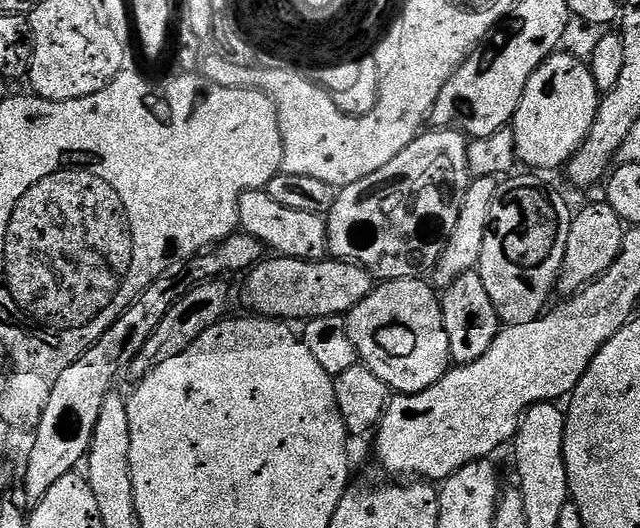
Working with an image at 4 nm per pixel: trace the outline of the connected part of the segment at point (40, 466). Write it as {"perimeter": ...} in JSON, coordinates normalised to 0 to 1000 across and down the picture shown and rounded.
{"perimeter":[[[259,530],[239,534],[233,545],[217,557],[203,581],[167,621],[153,646],[145,648],[123,678],[100,705],[83,718],[75,761],[69,765],[67,784],[61,792],[58,813],[52,816],[53,839],[47,845],[47,862],[41,867],[41,907],[34,913],[34,936],[58,955],[75,939],[75,928],[100,902],[117,896],[130,881],[141,858],[144,818],[156,788],[156,773],[166,748],[173,744],[178,714],[184,699],[192,699],[225,659],[231,636],[250,614],[275,563],[275,549]]]}

